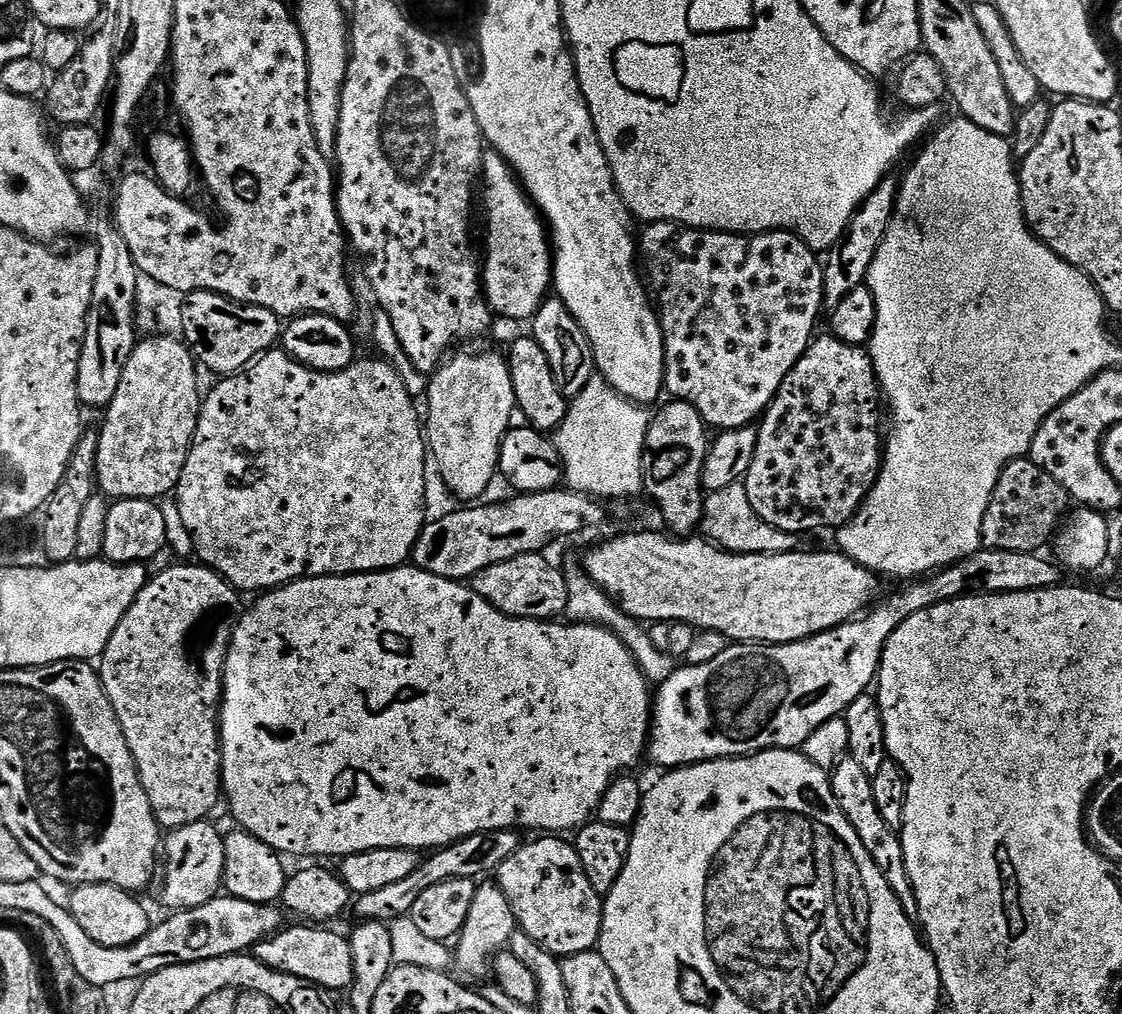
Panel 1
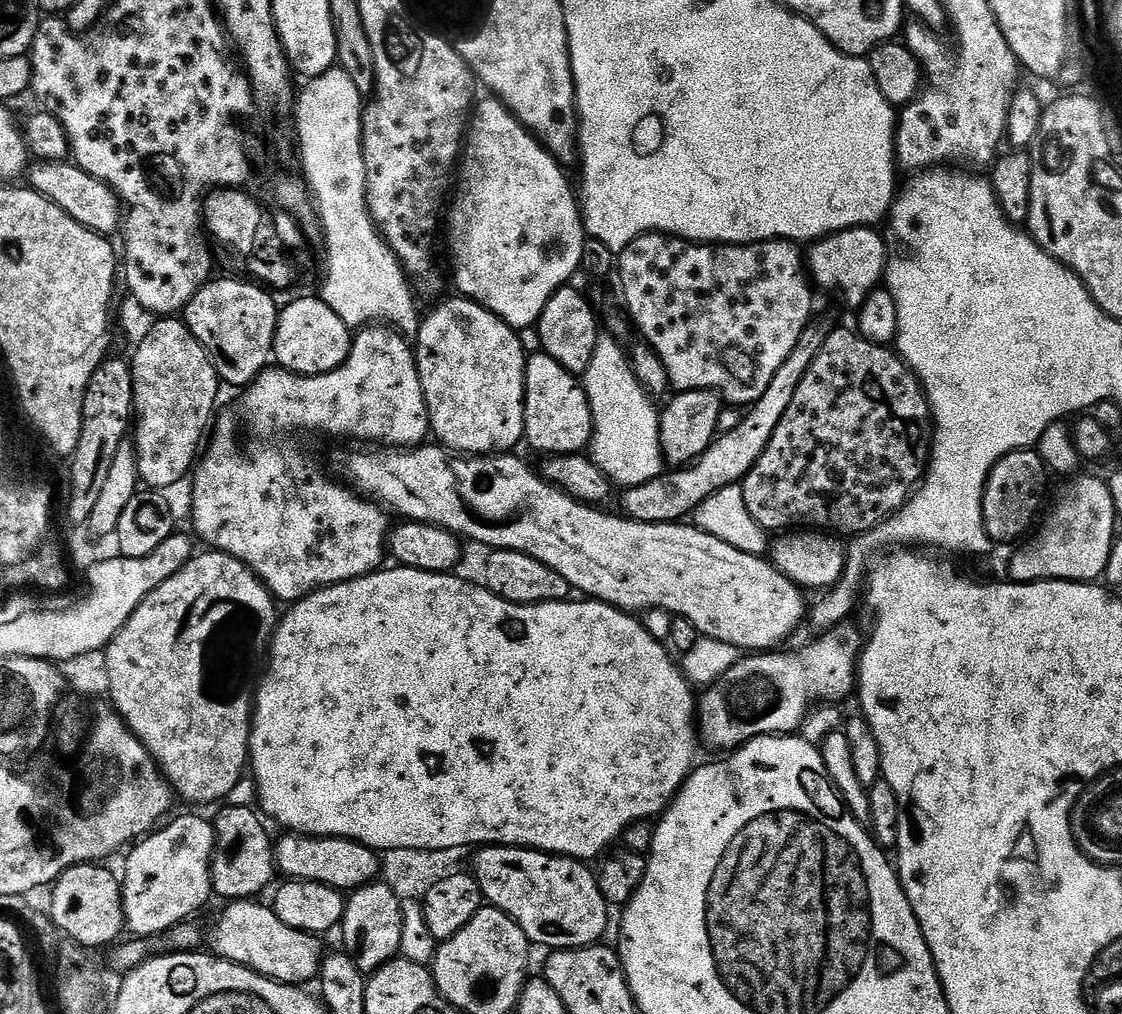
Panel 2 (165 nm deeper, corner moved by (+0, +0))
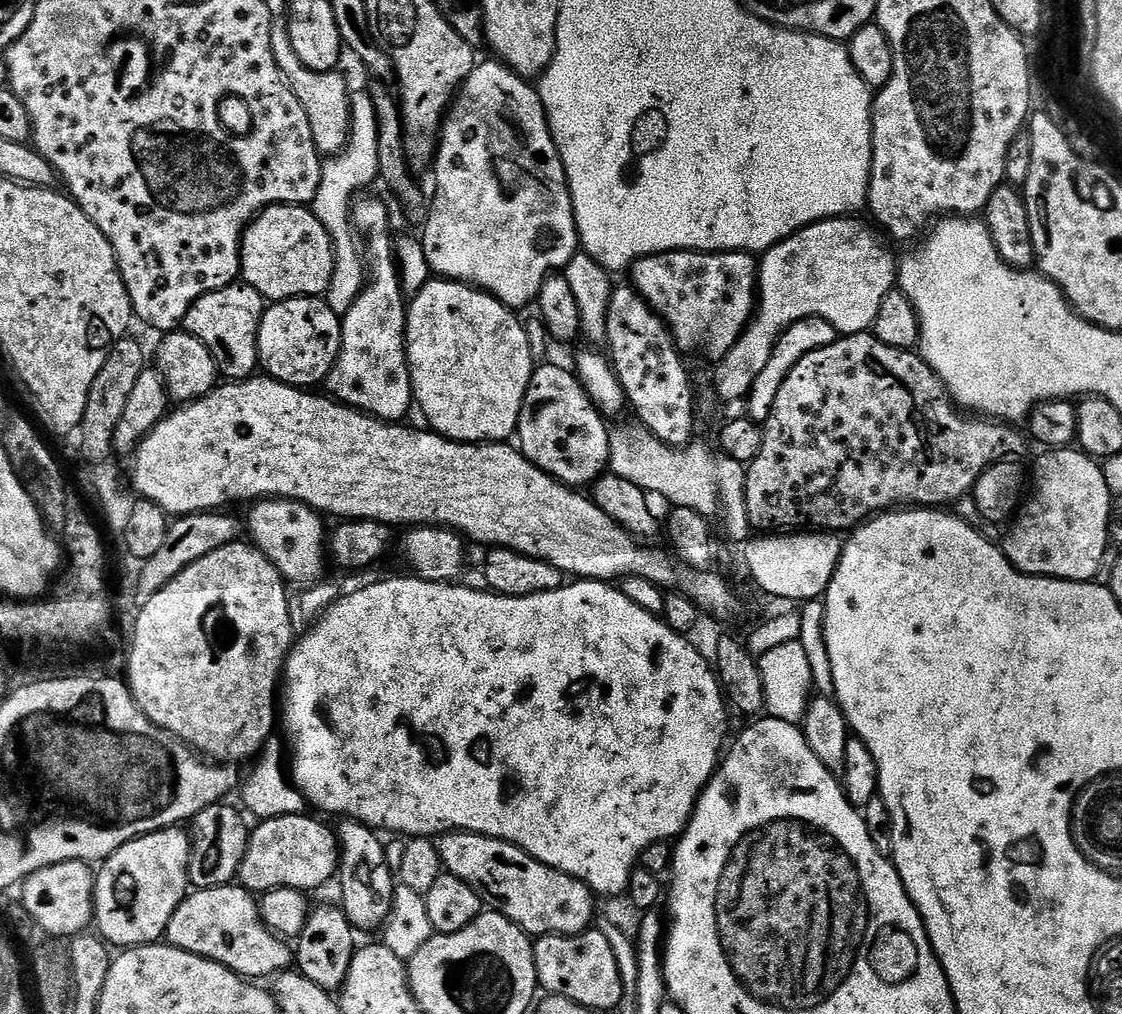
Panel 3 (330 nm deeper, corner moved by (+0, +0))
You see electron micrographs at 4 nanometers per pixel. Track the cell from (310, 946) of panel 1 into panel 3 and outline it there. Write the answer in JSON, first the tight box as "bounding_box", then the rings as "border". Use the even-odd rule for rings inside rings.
{"bounding_box":[166,886,294,982],"border":[[[239,886],[202,888],[185,896],[174,910],[174,918],[170,918],[166,940],[173,948],[218,962],[237,976],[256,982],[263,976],[271,978],[287,972],[294,964],[293,949],[264,925],[257,897]]]}

